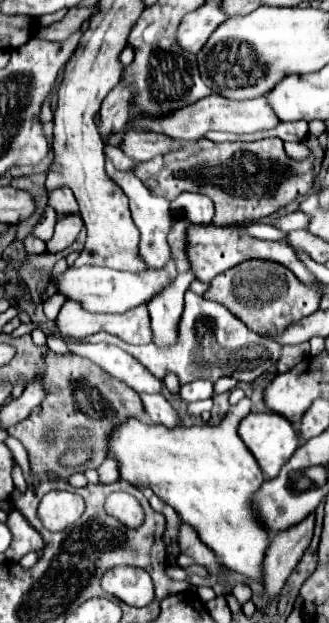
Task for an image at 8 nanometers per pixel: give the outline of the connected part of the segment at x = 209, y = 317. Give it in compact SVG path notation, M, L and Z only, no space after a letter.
M191 290L185 292L185 310L181 314L179 326L177 326L177 342L173 346L157 346L153 342L145 346L133 346L123 340L119 340L113 334L91 334L83 338L81 342L93 344L93 342L107 342L123 348L131 356L135 356L153 376L163 380L169 372L173 372L179 378L179 384L189 384L197 378L209 378L217 380L221 376L233 376L241 382L253 382L257 380L263 372L273 368L273 364L279 360L281 348L275 340L265 338L261 334L251 332L245 328L245 324L231 314L223 304L217 304L213 300L207 300Z

